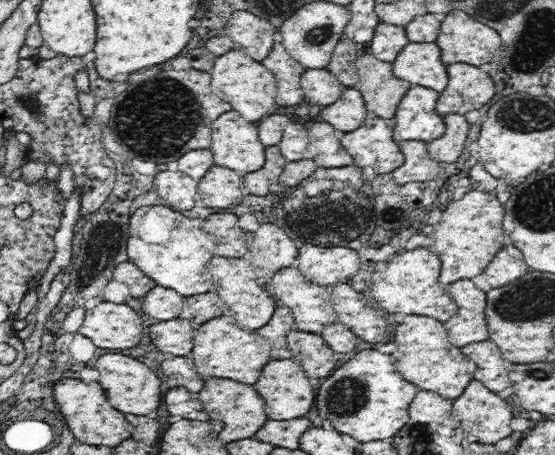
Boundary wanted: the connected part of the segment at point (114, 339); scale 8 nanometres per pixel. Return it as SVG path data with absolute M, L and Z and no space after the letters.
M102 301L85 311L79 332L102 349L132 349L142 339L145 318L127 304Z

